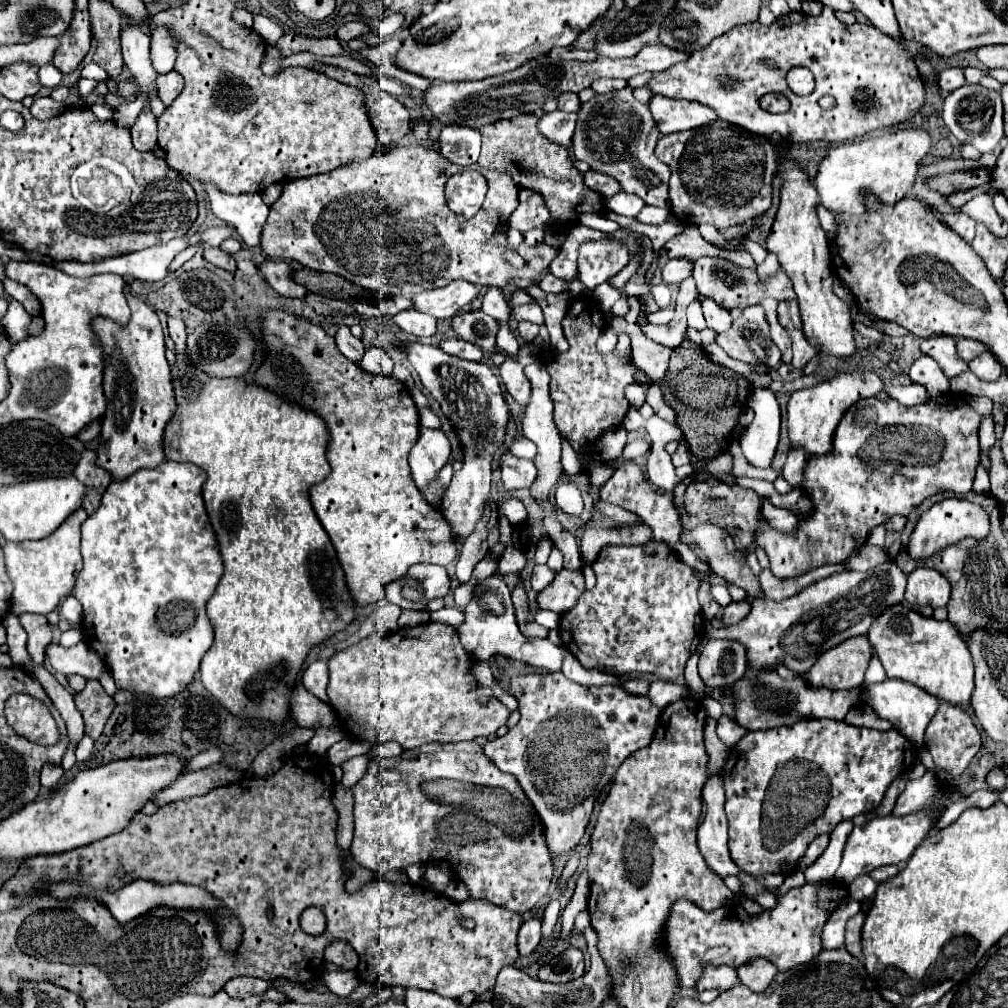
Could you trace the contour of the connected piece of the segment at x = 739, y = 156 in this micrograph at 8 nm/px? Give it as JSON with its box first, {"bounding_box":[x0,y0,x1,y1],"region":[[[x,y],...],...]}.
{"bounding_box":[655,119,781,229],"region":[[[717,119],[699,129],[669,133],[661,137],[655,155],[671,169],[671,181],[669,181],[671,215],[677,215],[683,223],[691,223],[691,225],[711,223],[717,229],[727,229],[731,225],[747,223],[763,215],[771,207],[771,185],[781,167],[781,157],[775,145],[767,137],[755,135],[751,131],[733,127]]]}

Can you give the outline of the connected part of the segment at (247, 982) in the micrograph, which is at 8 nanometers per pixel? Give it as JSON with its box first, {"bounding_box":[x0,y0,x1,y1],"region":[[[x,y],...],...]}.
{"bounding_box":[223,977,269,997],"region":[[[233,977],[225,983],[223,987],[231,997],[245,997],[249,991],[265,991],[269,989],[269,983],[263,979],[255,979],[255,977]]]}

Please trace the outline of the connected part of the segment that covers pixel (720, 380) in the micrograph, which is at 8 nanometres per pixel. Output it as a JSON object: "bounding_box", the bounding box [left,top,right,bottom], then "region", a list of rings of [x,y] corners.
{"bounding_box":[663,339,751,459],"region":[[[685,339],[681,347],[677,347],[671,353],[669,371],[663,385],[663,397],[665,403],[675,411],[677,425],[681,427],[683,437],[689,443],[689,449],[697,457],[713,459],[719,453],[727,451],[733,429],[737,427],[737,417],[749,393],[751,385],[743,377],[735,375],[731,369],[723,365],[713,363],[707,357],[705,349],[697,343]]]}

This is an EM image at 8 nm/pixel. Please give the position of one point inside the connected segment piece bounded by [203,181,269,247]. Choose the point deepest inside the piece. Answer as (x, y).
(247, 212)

